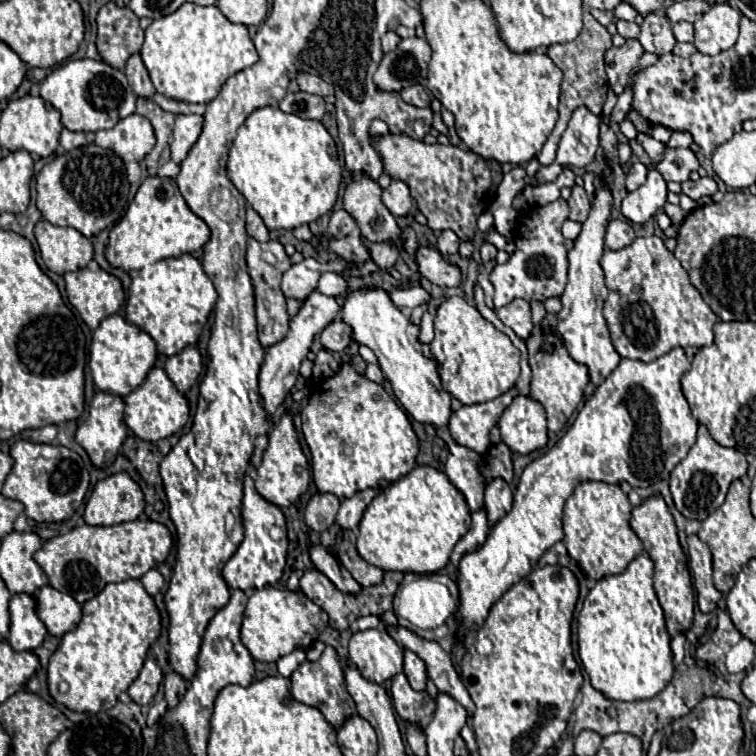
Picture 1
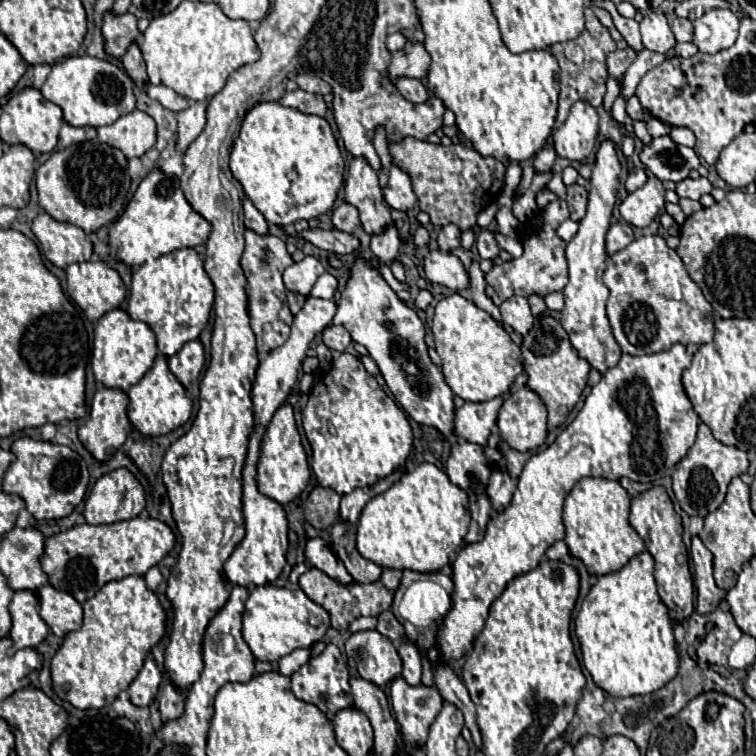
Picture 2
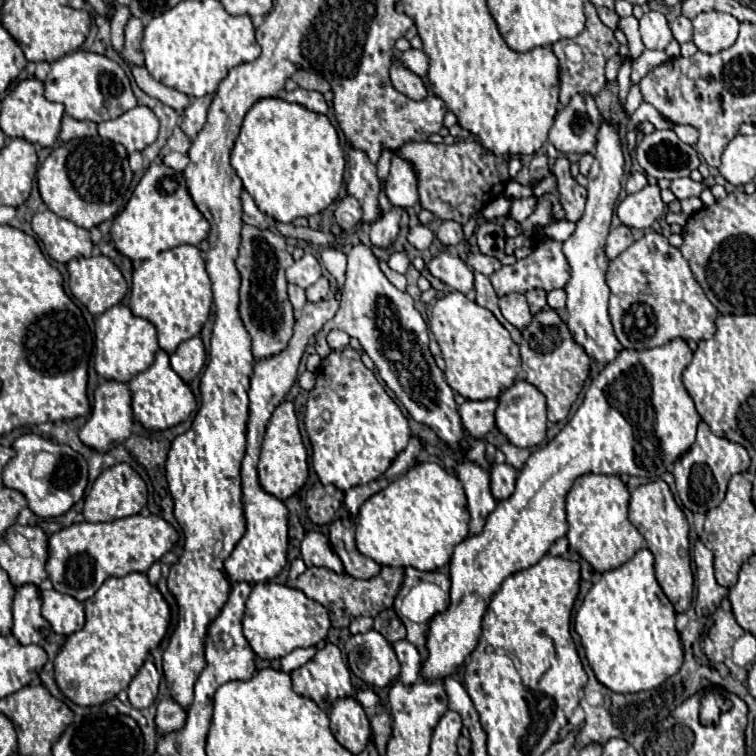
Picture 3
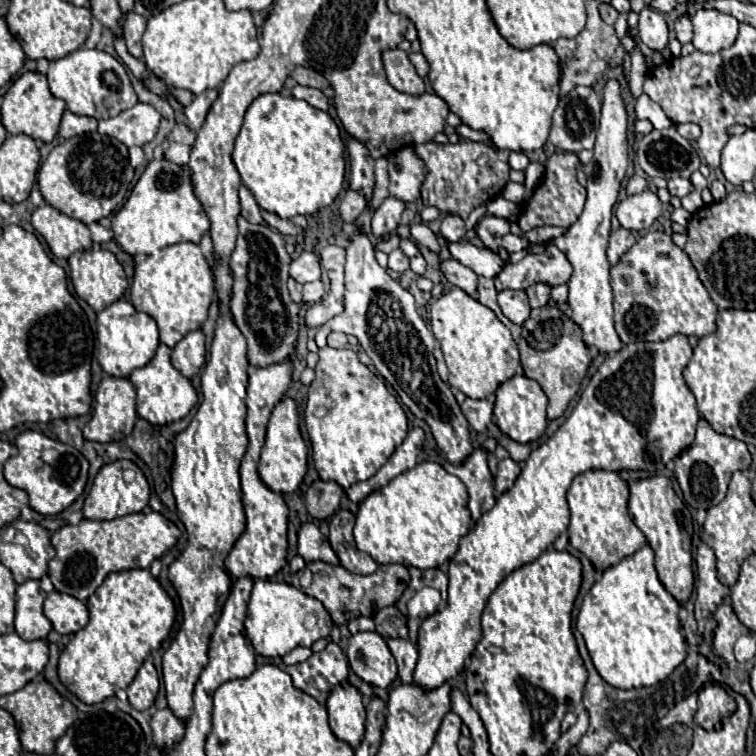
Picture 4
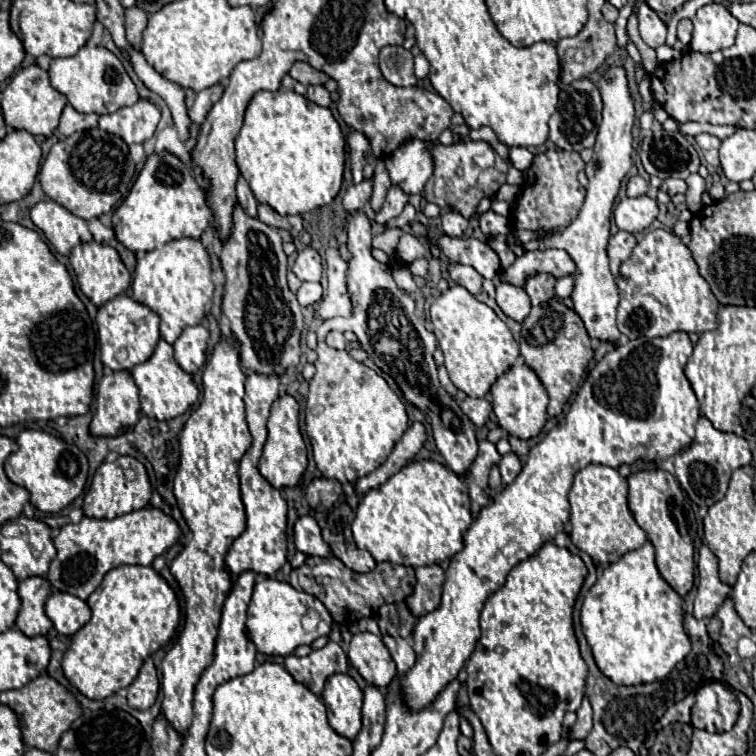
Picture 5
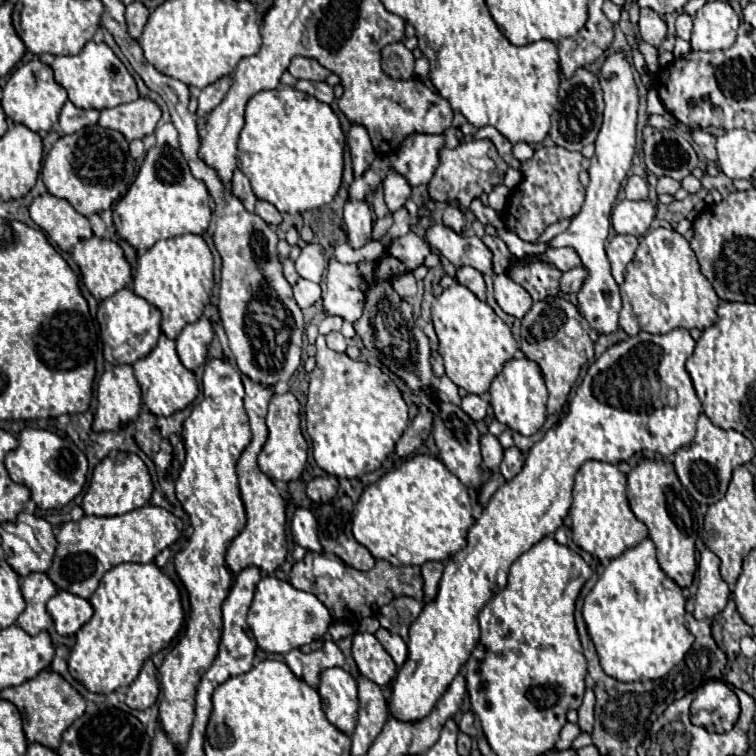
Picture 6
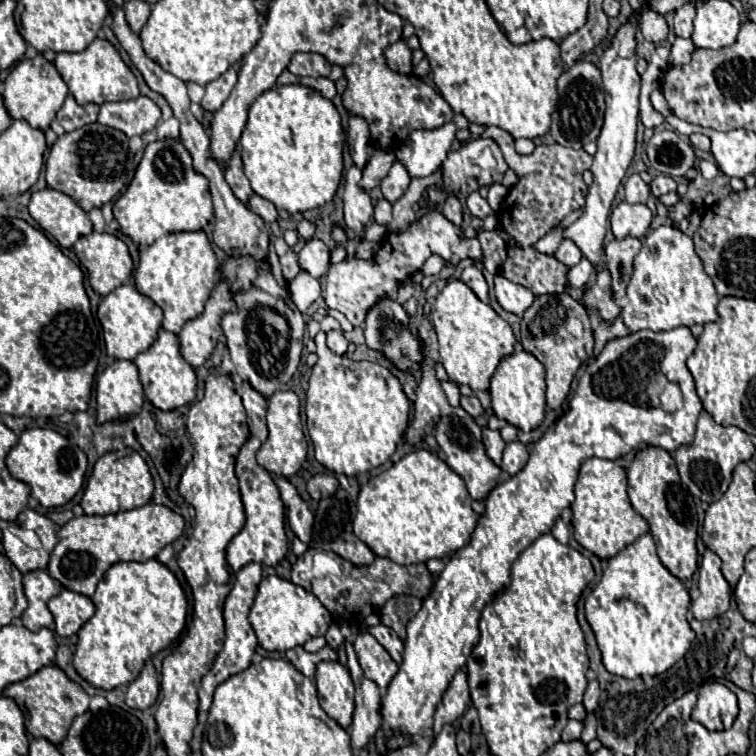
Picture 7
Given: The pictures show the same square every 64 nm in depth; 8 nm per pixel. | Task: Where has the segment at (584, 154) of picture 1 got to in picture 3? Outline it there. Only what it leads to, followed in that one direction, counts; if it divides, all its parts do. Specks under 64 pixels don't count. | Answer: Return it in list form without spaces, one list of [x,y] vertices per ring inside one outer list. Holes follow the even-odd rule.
[[[574,96],[566,108],[556,114],[550,130],[550,142],[562,154],[594,154],[600,112],[592,96]]]

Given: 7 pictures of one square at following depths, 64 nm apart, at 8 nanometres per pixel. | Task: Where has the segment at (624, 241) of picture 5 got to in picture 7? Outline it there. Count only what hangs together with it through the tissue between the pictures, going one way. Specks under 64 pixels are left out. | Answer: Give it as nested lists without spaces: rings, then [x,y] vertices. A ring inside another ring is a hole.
[[[622,238],[622,240],[612,240],[606,244],[606,262],[608,270],[612,274],[612,286],[616,292],[616,300],[624,296],[624,288],[632,276],[632,260],[636,252],[640,250],[640,240],[638,238]]]

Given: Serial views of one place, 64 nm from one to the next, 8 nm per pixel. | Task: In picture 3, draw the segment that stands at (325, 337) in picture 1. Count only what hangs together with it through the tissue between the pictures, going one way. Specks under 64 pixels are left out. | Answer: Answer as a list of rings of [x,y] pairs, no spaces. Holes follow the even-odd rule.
[[[330,330],[326,340],[328,340],[328,346],[332,350],[344,350],[348,346],[348,342],[350,342],[350,336],[346,332],[342,332],[342,330]]]

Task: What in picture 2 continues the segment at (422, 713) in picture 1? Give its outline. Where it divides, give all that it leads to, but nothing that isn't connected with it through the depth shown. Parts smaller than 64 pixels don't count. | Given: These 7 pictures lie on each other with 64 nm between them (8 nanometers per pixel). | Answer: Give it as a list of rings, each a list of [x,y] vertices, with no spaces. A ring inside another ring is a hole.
[[[398,676],[392,680],[390,700],[406,746],[412,748],[412,744],[424,744],[428,728],[440,712],[442,696],[438,690],[424,684],[410,686],[402,676]]]

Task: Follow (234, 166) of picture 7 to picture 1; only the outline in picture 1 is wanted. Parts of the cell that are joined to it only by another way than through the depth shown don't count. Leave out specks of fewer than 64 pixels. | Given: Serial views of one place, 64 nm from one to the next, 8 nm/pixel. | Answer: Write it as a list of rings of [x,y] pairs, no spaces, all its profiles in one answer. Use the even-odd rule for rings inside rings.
[[[248,206],[248,216],[246,216],[246,232],[258,242],[268,242],[268,228],[264,226],[262,218]]]

